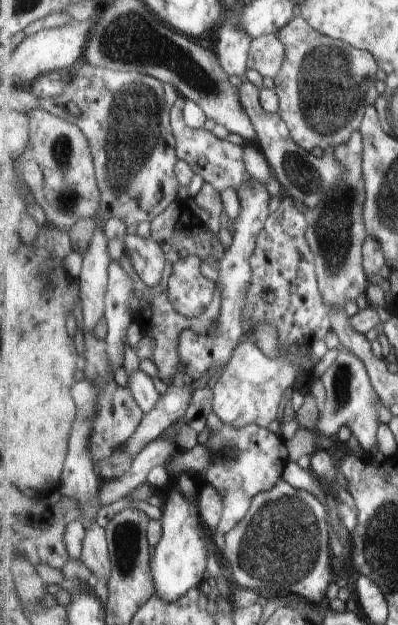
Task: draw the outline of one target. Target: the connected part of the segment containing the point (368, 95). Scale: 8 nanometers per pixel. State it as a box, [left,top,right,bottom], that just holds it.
[276,17,379,153]

